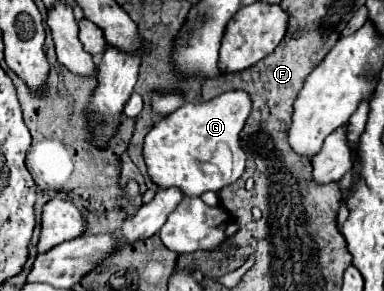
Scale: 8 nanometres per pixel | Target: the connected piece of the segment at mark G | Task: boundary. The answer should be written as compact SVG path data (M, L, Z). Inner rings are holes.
M226 91L210 101L186 103L162 117L144 139L144 159L148 175L158 187L178 187L188 197L204 191L220 191L244 173L246 153L240 147L240 131L250 117L252 101L248 93Z

